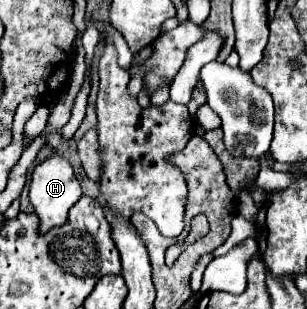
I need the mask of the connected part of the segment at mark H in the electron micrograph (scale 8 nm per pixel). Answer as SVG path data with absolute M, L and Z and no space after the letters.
M51 155L33 169L31 185L29 185L29 199L35 207L35 213L41 219L43 231L53 229L55 225L63 225L63 221L67 221L67 211L79 197L81 197L81 187L79 187L79 181L67 159L63 159L59 155Z

